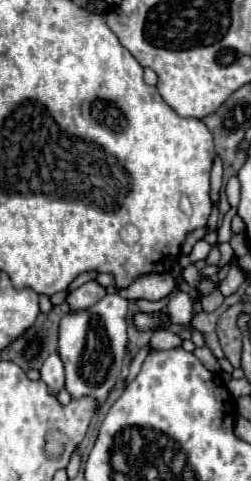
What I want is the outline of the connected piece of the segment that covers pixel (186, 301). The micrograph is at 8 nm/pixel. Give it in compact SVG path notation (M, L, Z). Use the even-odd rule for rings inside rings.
M179 291L179 293L169 301L169 305L167 305L163 311L169 311L169 317L173 319L175 325L179 325L179 323L187 325L187 323L191 321L191 317L193 317L191 305L193 305L191 295L185 293L185 291Z

